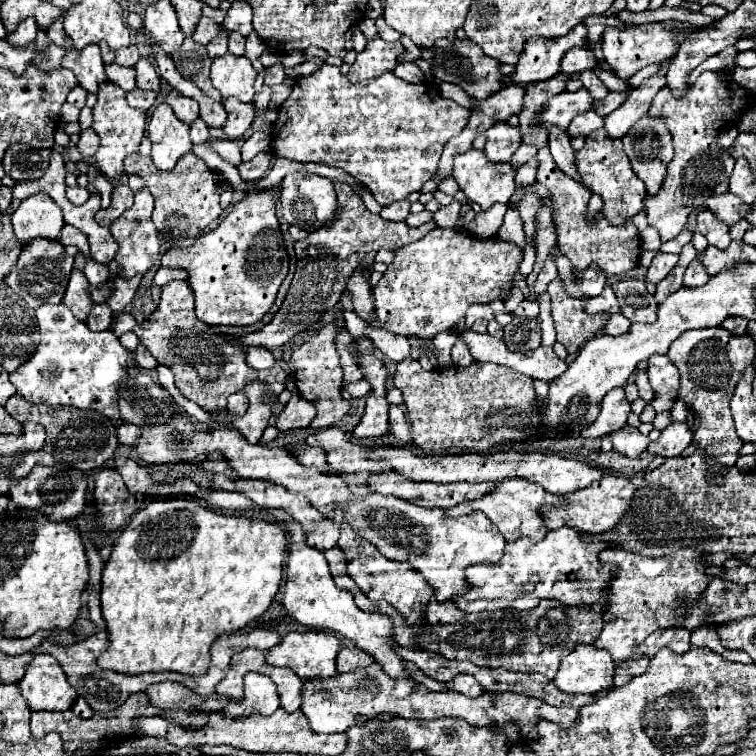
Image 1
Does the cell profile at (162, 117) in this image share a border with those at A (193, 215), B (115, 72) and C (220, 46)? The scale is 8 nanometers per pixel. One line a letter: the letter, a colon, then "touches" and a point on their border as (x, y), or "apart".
A: touches (169, 169)
B: apart
C: apart

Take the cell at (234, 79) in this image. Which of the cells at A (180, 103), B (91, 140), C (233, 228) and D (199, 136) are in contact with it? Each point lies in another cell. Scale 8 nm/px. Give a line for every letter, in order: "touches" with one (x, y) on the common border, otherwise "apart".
A: apart
B: apart
C: apart
D: apart

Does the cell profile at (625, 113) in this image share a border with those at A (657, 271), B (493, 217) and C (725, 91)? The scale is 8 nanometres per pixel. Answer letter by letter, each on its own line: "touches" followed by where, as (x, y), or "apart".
A: apart
B: apart
C: touches (654, 96)

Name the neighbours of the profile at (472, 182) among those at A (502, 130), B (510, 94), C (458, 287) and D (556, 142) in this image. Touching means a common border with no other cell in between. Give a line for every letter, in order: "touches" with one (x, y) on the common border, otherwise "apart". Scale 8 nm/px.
A: touches (492, 160)
B: touches (453, 159)
C: apart
D: apart

